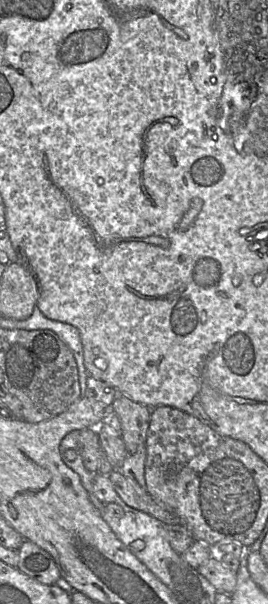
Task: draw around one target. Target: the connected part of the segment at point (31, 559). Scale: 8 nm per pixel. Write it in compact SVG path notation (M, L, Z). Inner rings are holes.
M24 540L18 549L17 569L45 585L54 585L61 578L52 556L30 540Z

